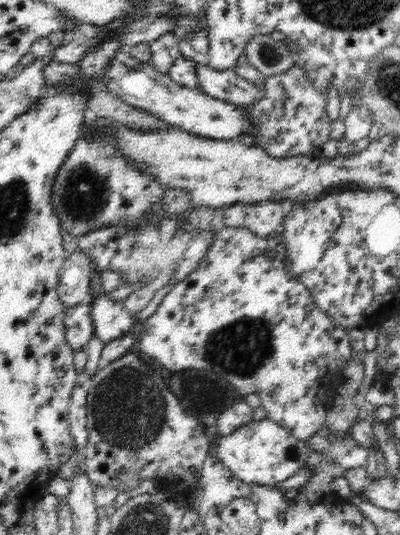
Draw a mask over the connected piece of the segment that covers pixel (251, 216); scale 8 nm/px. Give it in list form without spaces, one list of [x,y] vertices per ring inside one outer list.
[[[272,201],[250,204],[245,209],[245,221],[242,225],[258,236],[281,232],[287,209],[287,206]]]

